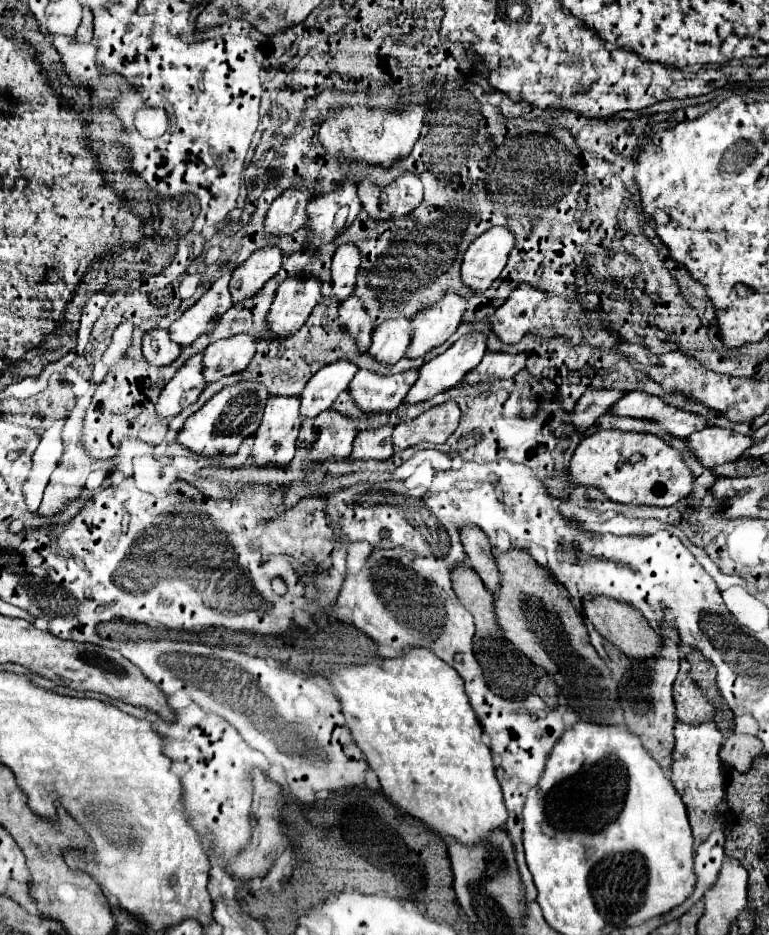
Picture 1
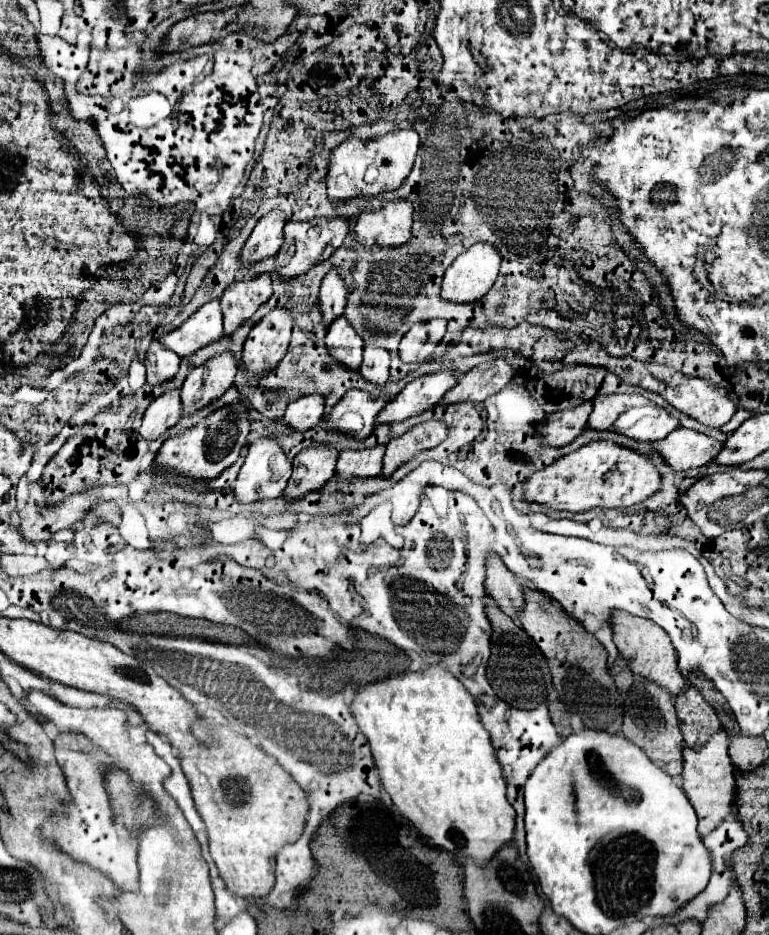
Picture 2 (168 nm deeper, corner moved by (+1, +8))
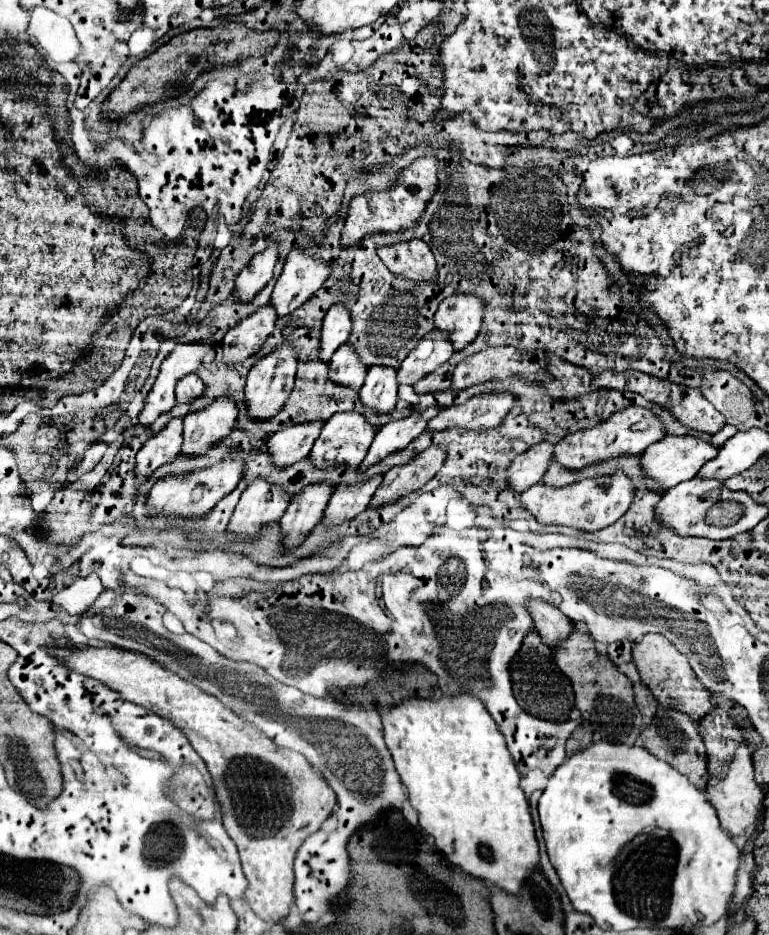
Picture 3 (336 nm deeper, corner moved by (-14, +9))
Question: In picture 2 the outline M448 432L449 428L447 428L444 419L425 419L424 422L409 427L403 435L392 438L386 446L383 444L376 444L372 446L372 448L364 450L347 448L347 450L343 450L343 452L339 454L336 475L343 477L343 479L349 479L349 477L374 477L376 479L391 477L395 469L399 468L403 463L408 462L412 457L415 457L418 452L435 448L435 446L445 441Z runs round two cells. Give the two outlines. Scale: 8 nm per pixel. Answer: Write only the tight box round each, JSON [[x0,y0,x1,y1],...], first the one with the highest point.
[[381,419,449,478],[336,444,386,479]]

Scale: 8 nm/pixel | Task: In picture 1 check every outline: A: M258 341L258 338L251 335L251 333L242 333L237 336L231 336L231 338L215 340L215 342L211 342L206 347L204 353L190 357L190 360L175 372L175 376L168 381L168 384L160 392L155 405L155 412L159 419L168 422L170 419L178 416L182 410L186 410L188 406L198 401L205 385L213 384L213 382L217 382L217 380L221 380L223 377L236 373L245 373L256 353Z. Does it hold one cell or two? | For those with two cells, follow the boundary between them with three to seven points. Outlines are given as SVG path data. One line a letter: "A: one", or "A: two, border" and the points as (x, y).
A: two, border (203, 353), (201, 361), (205, 384)

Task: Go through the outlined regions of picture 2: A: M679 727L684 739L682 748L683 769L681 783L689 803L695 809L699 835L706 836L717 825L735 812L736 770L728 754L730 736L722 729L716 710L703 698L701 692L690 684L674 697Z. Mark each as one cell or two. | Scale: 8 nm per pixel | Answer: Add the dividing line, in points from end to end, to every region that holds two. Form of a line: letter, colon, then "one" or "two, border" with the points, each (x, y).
A: two, border (721, 729), (718, 728), (702, 744), (696, 746), (685, 744)

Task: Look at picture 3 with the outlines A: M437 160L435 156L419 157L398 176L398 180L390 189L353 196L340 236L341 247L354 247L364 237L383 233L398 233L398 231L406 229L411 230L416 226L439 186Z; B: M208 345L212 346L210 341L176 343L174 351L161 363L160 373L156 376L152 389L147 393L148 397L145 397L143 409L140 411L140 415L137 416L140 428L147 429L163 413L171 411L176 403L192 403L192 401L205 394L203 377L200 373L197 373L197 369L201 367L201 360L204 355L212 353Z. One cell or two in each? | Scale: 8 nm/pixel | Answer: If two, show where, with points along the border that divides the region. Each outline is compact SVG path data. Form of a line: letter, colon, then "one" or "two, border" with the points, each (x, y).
A: one
B: two, border (196, 372), (186, 374), (176, 384), (174, 396), (177, 402)

